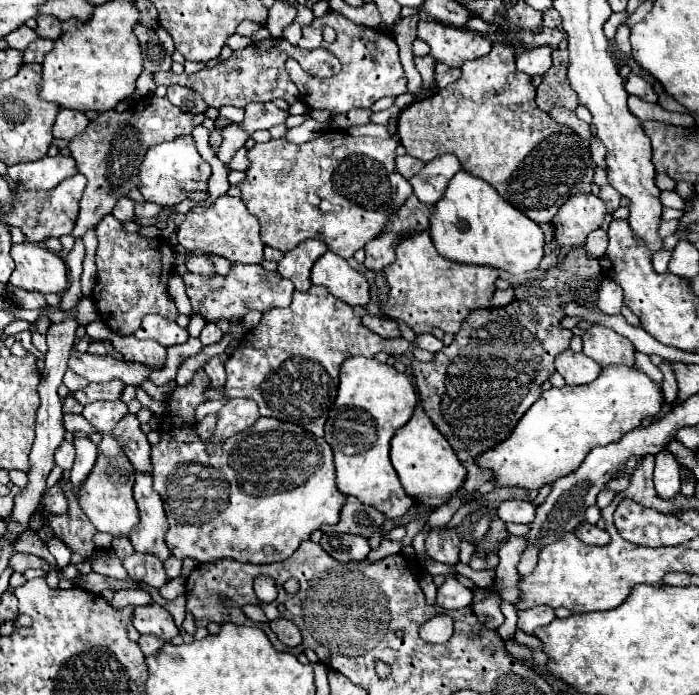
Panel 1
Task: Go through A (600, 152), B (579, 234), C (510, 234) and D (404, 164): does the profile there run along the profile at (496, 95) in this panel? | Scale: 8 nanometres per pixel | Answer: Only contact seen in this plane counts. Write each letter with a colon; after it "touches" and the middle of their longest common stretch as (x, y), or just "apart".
A: touches (590, 153)
B: touches (567, 200)
C: touches (500, 195)
D: touches (416, 157)

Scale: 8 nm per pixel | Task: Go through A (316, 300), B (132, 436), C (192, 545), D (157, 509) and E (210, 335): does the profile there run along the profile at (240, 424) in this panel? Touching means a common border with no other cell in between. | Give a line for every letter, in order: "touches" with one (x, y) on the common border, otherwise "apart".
A: touches (252, 400)
B: apart
C: touches (233, 434)
D: apart
E: apart

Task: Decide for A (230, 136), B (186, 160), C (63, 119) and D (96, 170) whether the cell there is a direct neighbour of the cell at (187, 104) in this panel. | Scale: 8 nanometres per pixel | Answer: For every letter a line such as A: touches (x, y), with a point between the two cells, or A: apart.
A: apart
B: apart
C: apart
D: touches (181, 108)

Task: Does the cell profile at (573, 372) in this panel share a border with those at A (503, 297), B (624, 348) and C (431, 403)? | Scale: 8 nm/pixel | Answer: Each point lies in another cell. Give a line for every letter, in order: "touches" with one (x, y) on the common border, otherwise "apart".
A: apart
B: touches (592, 359)
C: touches (555, 358)

